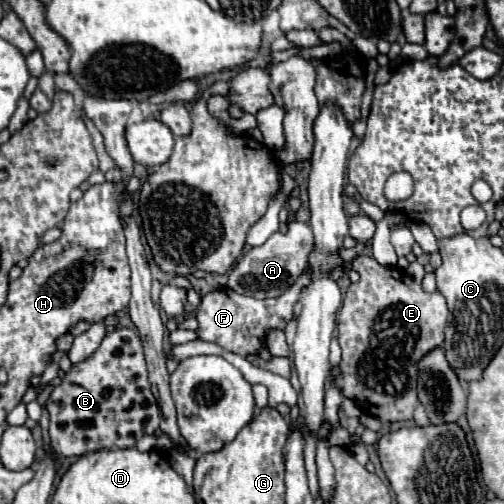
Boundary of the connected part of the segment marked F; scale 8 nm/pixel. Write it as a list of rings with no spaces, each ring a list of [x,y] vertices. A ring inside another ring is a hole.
[[[304,271],[280,297],[274,297],[274,299],[254,299],[254,297],[238,295],[236,291],[230,291],[230,287],[222,287],[212,293],[206,293],[196,311],[198,339],[216,343],[222,349],[242,355],[242,357],[258,355],[258,351],[266,345],[268,333],[274,329],[284,331],[286,323],[294,319],[294,305],[298,303],[298,295],[310,283],[312,283],[310,273]]]

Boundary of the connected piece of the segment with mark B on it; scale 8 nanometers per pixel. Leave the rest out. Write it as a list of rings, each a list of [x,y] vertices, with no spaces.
[[[118,327],[114,333],[106,335],[98,351],[90,359],[78,365],[72,365],[72,369],[64,375],[62,383],[52,391],[48,399],[48,413],[50,413],[52,449],[64,457],[80,457],[100,449],[134,447],[144,433],[154,433],[160,423],[160,411],[158,411],[156,399],[150,393],[140,337],[126,327]]]

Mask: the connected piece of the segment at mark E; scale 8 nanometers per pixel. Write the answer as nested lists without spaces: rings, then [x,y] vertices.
[[[360,255],[354,261],[354,269],[360,273],[360,281],[352,283],[338,311],[338,341],[342,347],[342,379],[340,389],[352,401],[356,401],[366,413],[380,421],[408,421],[418,405],[418,359],[442,345],[438,333],[444,331],[448,319],[448,307],[440,293],[426,293],[420,283],[402,273],[400,267],[382,267],[374,257]]]

